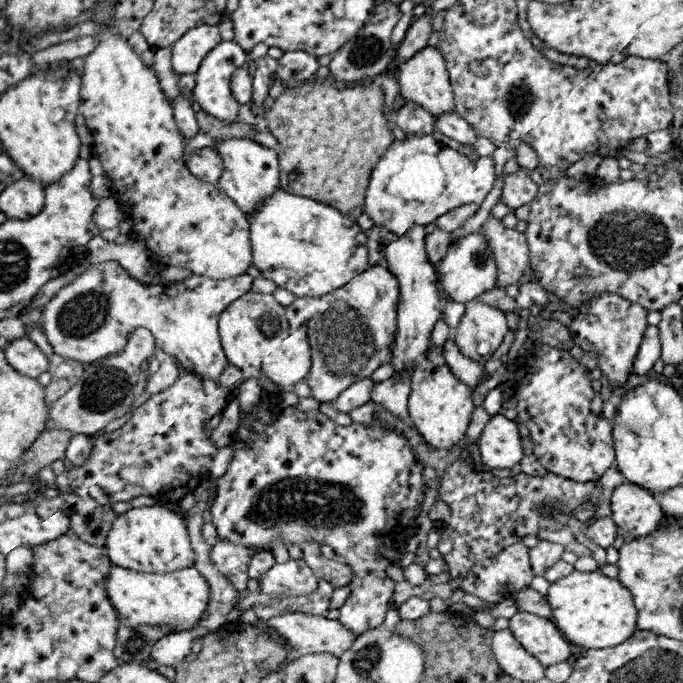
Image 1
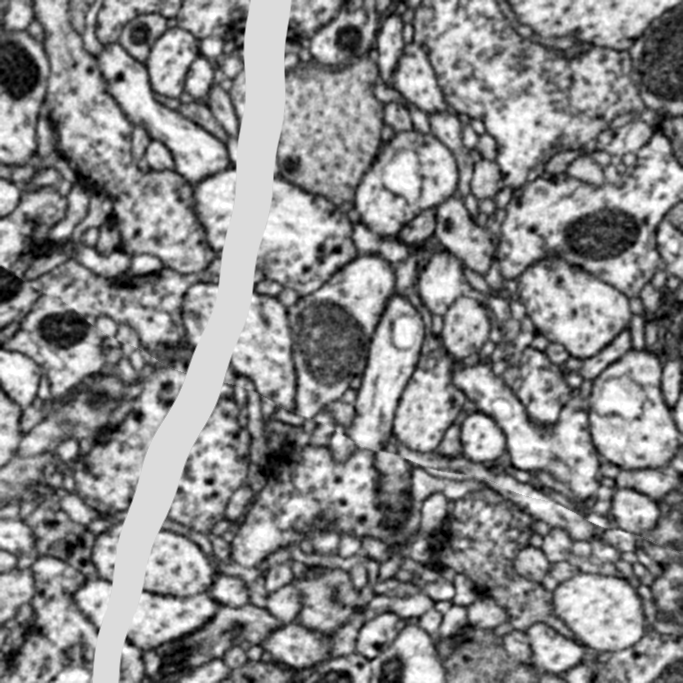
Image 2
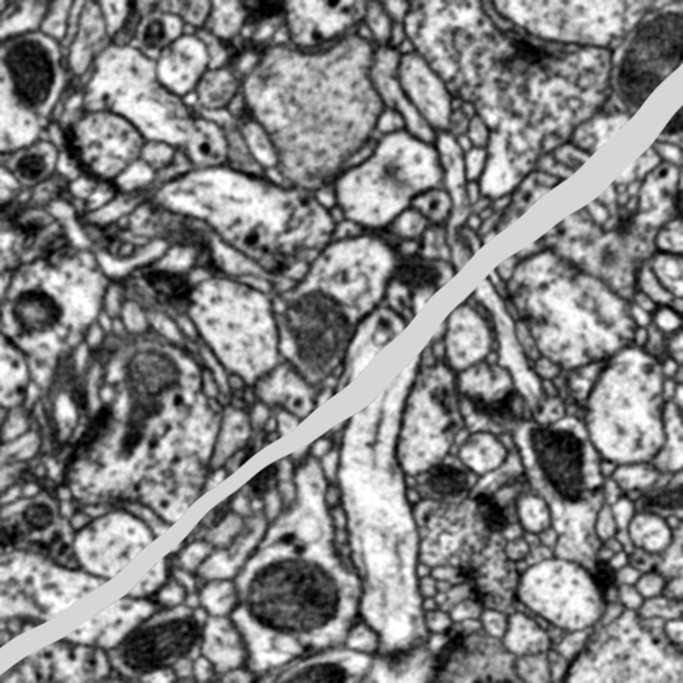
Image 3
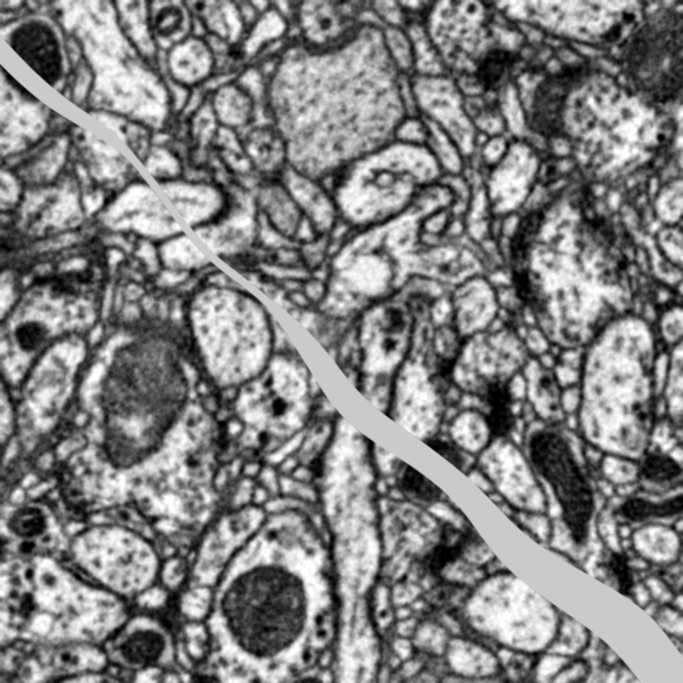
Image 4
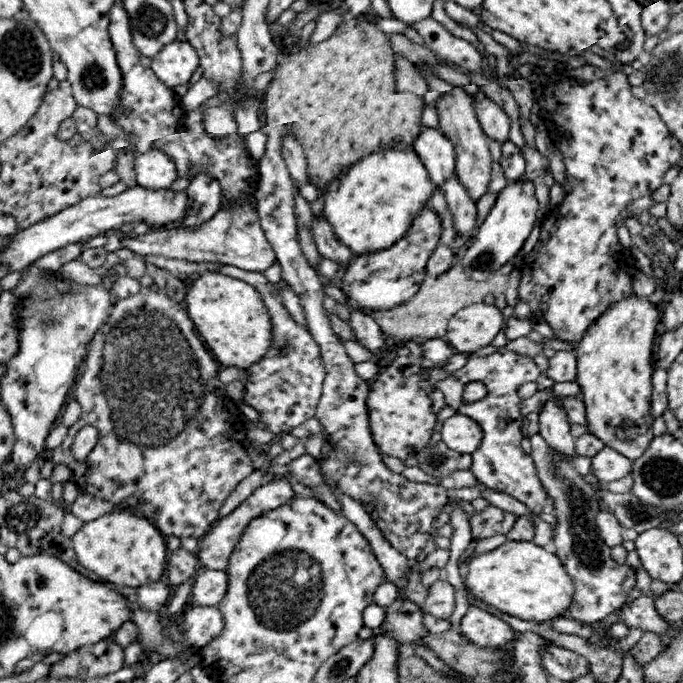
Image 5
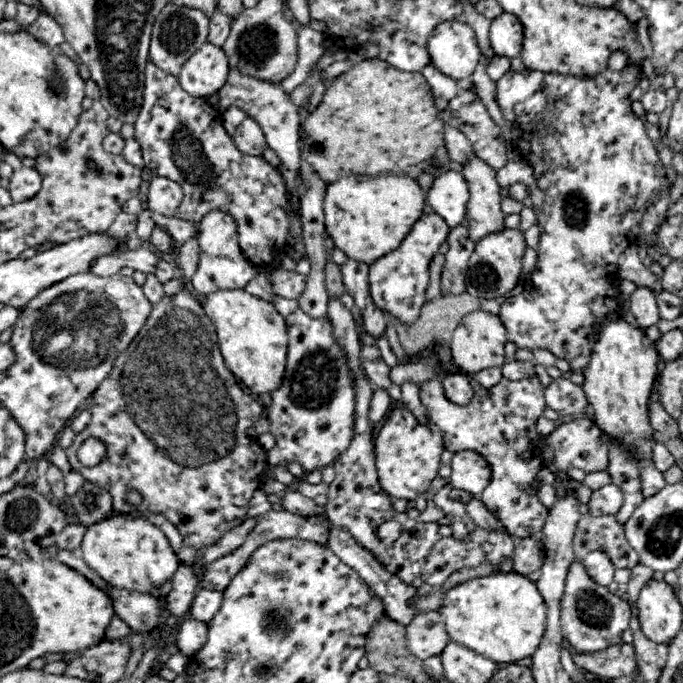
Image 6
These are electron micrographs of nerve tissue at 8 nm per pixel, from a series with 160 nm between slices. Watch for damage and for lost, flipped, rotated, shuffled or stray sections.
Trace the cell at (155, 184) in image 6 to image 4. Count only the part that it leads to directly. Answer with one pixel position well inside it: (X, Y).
(163, 164)

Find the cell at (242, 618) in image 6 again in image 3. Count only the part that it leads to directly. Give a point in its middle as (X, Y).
(298, 598)

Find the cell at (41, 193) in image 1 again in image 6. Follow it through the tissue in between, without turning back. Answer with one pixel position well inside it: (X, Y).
(26, 183)

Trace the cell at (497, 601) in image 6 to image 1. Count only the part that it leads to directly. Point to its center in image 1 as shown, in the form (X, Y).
(594, 611)

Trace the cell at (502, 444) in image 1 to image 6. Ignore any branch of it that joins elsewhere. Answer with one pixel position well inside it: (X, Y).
(470, 472)

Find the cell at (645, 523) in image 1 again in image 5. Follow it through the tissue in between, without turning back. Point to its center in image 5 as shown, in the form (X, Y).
(661, 555)

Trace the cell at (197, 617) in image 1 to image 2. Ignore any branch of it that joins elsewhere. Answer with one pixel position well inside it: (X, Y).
(150, 620)

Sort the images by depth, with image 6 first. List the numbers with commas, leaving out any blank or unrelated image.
6, 5, 4, 3, 2, 1

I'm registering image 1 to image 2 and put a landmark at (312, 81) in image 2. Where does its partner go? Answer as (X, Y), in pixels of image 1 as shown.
(319, 87)

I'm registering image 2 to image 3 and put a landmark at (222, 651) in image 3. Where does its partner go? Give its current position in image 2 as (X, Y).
(262, 653)

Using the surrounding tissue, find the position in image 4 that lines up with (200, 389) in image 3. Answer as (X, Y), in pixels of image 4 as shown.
(196, 406)

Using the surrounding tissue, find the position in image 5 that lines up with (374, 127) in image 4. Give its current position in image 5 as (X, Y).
(384, 132)

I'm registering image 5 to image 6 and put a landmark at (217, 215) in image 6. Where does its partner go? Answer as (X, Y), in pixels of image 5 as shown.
(199, 196)

